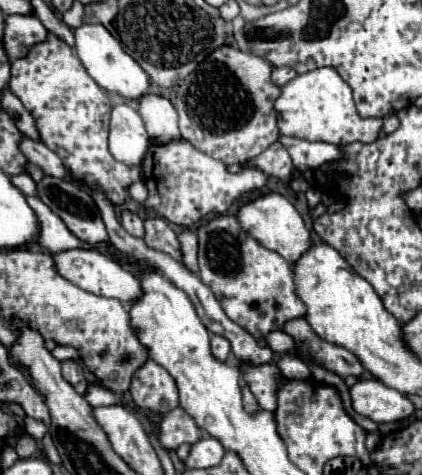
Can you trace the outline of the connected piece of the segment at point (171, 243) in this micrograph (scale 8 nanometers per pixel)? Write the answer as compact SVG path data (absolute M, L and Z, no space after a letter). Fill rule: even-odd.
M145 218L145 244L157 252L165 252L177 262L183 262L179 238L163 218Z

